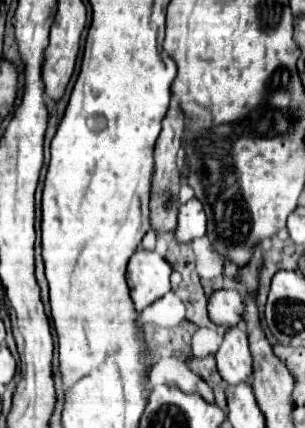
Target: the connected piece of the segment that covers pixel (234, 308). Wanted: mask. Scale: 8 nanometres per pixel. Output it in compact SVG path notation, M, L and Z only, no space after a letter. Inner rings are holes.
M217 289L207 299L209 319L217 325L241 325L243 323L243 295L237 289Z

